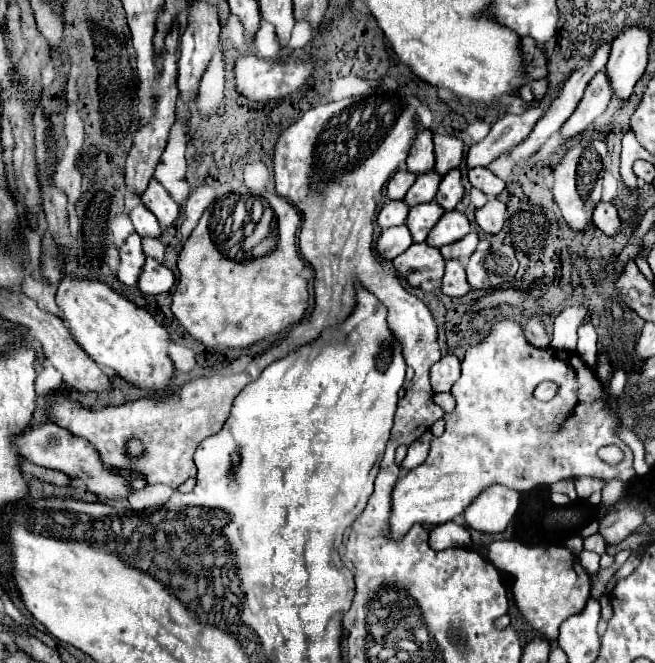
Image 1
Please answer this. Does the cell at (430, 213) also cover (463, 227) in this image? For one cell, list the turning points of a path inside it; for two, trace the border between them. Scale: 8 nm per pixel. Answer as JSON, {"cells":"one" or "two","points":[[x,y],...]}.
{"cells":"two","points":[[425,242],[433,226],[437,224],[446,211]]}

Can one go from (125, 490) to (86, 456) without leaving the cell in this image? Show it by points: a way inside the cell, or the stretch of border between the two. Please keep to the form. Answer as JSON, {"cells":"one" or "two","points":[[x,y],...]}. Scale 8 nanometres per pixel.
{"cells":"one","points":[[102,479]]}

